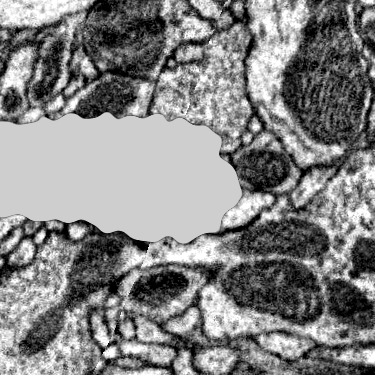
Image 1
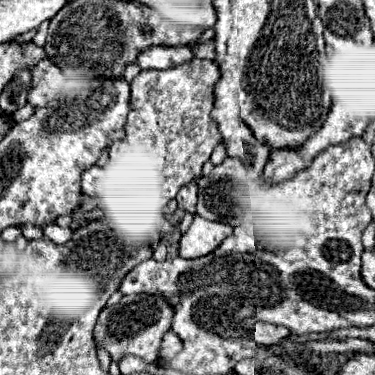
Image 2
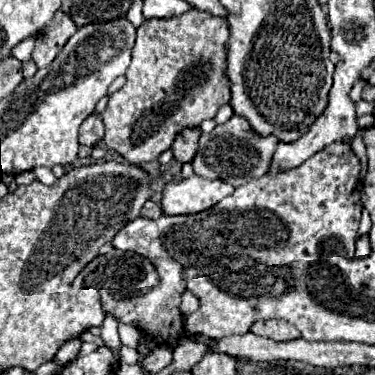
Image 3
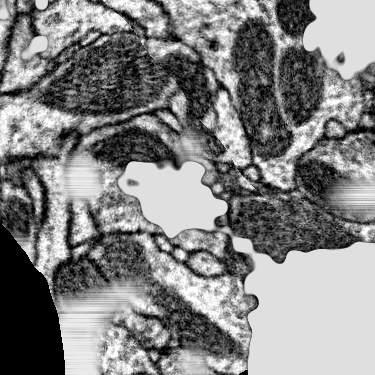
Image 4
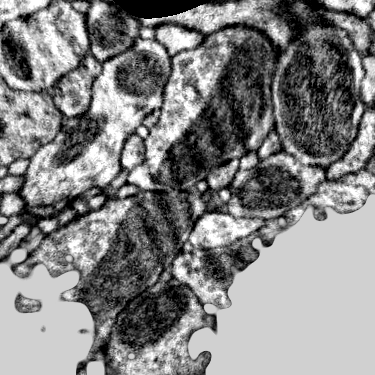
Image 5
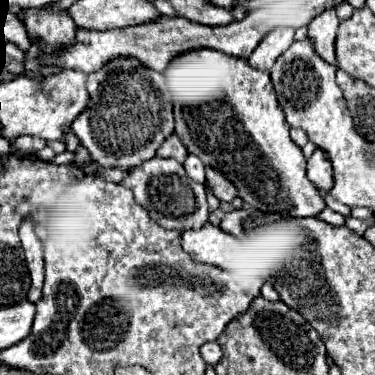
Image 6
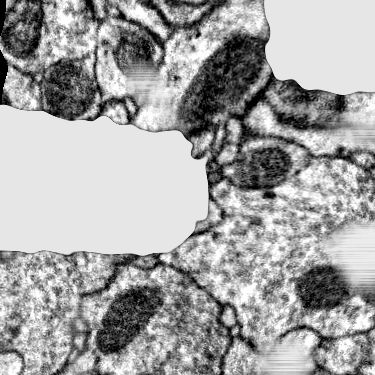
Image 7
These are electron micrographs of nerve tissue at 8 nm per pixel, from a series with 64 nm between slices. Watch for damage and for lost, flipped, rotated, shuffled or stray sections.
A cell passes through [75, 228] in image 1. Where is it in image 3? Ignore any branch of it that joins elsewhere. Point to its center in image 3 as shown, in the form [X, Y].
[43, 175]

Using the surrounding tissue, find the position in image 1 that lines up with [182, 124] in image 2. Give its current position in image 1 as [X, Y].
[220, 88]

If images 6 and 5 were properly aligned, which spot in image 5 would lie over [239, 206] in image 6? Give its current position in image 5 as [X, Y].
[202, 187]

